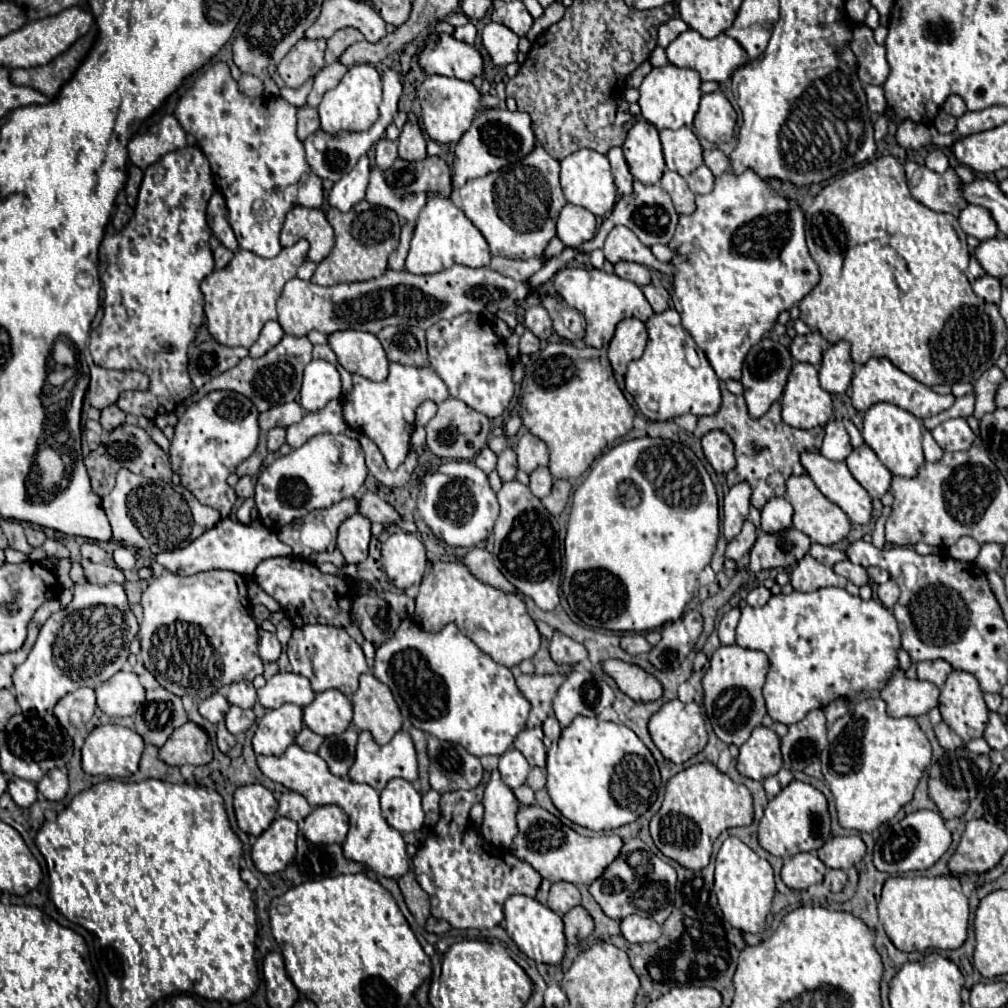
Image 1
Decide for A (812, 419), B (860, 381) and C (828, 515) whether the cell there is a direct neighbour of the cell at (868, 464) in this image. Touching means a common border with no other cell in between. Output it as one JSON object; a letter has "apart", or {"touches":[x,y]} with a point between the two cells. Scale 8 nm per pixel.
{"A":"apart","B":"apart","C":"apart"}

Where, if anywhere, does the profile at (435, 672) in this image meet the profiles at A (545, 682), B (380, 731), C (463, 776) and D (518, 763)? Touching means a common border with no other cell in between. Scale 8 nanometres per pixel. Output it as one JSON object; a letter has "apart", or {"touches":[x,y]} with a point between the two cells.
{"A":{"touches":[525,697]},"B":{"touches":[386,686]},"C":{"touches":[455,742]},"D":{"touches":[505,750]}}

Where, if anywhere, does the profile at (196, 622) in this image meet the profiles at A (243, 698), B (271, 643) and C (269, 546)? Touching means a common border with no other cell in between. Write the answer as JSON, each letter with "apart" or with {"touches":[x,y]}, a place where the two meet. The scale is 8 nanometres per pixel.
{"A":{"touches":[240,680]},"B":{"touches":[257,646]},"C":{"touches":[210,570]}}

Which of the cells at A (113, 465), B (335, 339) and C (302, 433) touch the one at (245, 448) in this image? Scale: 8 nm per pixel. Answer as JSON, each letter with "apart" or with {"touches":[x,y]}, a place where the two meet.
{"A":{"touches":[170,463]},"B":"apart","C":"apart"}

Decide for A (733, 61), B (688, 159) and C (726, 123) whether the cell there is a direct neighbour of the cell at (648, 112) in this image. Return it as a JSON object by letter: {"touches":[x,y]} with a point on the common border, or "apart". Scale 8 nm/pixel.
{"A":{"touches":[690,68]},"B":{"touches":[675,128]},"C":{"touches":[697,110]}}

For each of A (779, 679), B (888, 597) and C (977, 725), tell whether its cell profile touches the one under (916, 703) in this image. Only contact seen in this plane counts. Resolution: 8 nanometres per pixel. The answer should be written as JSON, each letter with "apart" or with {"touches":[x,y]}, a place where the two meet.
{"A":{"touches":[888,678]},"B":"apart","C":{"touches":[939,696]}}

